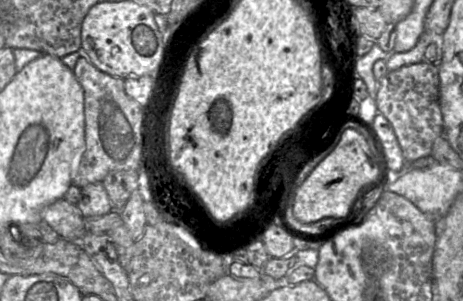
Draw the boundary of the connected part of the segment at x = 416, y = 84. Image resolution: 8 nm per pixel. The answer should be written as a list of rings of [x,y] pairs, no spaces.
[[[427,61],[388,71],[378,81],[376,106],[392,125],[406,162],[431,155],[434,141],[443,135],[439,103],[439,69]]]

